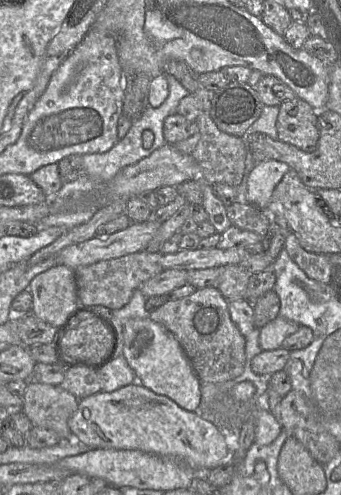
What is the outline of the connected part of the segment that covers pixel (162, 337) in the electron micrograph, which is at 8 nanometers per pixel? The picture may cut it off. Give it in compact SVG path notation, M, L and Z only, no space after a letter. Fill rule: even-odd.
M149 317L128 320L123 328L123 355L142 386L169 398L186 411L198 409L201 382L182 347L164 326Z

